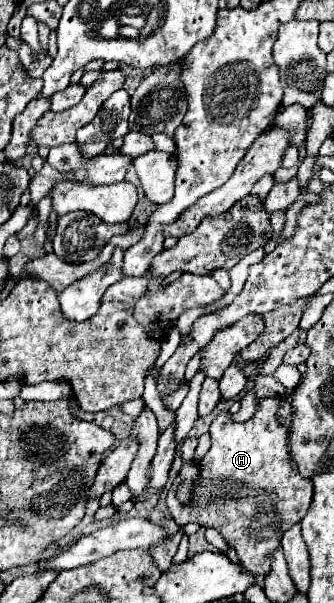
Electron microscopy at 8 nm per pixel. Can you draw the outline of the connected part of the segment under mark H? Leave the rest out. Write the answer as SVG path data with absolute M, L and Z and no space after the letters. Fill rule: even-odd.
M260 399L254 417L244 423L232 421L230 411L222 411L220 415L216 415L216 419L212 421L212 447L198 463L200 477L194 483L192 501L182 503L176 495L178 487L182 483L180 475L176 475L172 489L168 491L168 497L166 497L166 507L172 515L172 519L176 521L176 525L182 527L186 523L198 523L206 529L214 527L222 535L222 539L230 547L236 549L240 565L244 569L248 569L252 575L268 573L268 553L272 553L272 549L276 549L280 545L280 541L282 541L280 529L284 533L288 527L298 523L306 515L310 501L312 501L312 481L300 477L296 463L290 456L288 433L276 421L278 407L280 407L280 399Z

